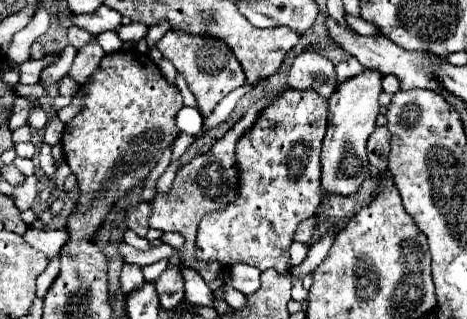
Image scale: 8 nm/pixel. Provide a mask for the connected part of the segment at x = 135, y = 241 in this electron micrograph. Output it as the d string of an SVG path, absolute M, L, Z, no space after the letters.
M127 229L125 243L129 243L131 247L135 247L135 249L139 249L139 251L149 251L149 249L153 249L153 245L149 243L149 239L143 239L143 237L135 235L131 229Z

